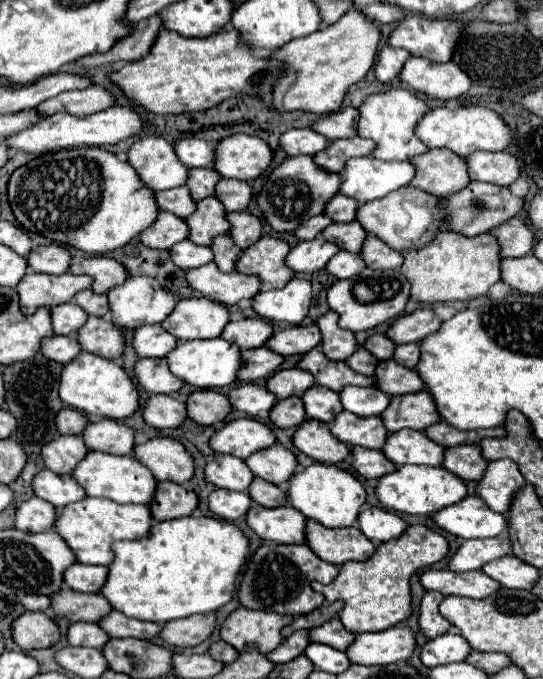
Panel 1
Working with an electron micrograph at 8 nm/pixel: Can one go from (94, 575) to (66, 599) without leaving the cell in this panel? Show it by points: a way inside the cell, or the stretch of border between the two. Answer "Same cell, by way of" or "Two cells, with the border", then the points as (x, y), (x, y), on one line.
Two cells, with the border (65, 588), (73, 589), (77, 592), (83, 592), (84, 594), (99, 593)

